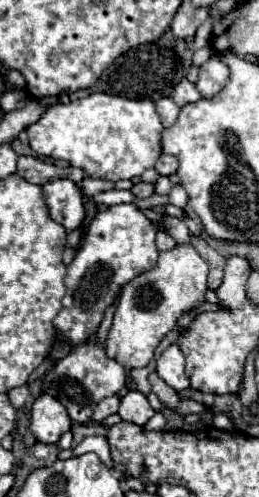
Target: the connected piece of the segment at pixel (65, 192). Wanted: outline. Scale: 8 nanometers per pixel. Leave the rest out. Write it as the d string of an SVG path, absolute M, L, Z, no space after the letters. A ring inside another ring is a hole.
M55 180L45 184L43 190L51 218L63 224L69 232L79 228L85 218L85 208L77 184L73 180Z

